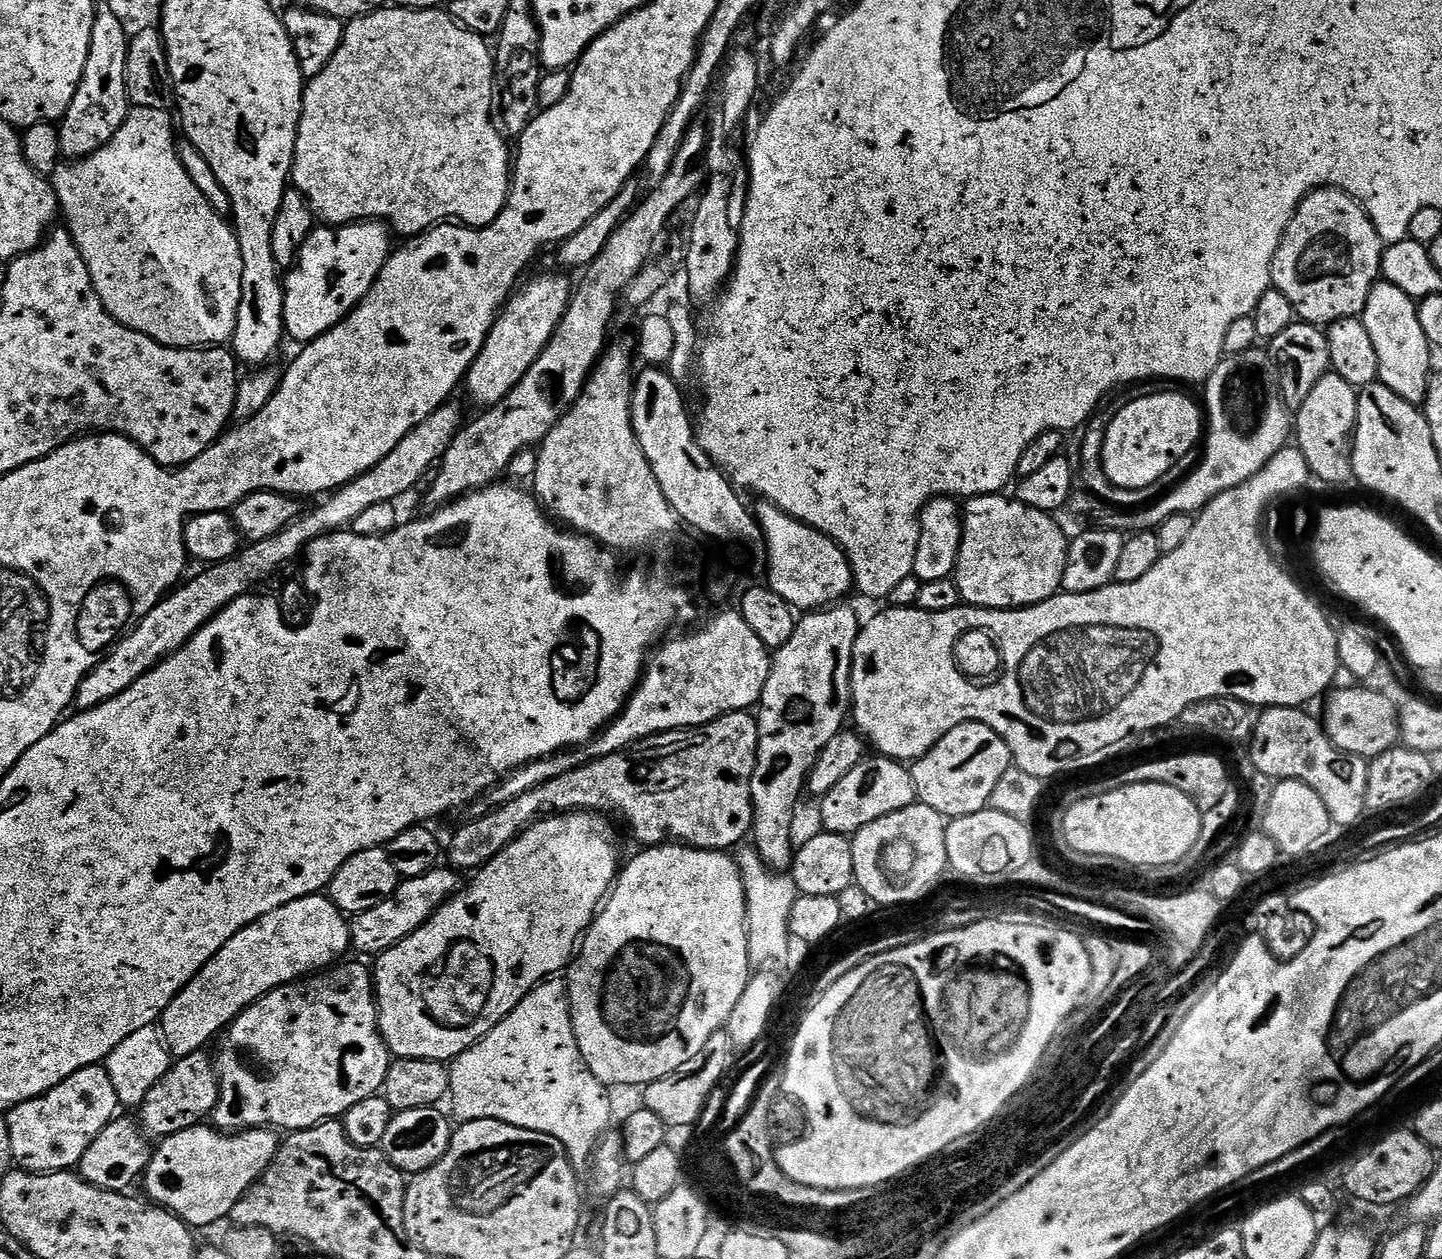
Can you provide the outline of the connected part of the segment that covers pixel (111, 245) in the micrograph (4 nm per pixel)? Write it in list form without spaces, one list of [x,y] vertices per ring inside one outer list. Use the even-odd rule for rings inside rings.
[[[133,107],[128,113],[126,122],[122,122],[122,130],[118,130],[118,134],[114,134],[114,138],[106,142],[106,146],[102,146],[92,156],[85,156],[84,159],[75,162],[62,162],[57,166],[50,177],[52,189],[56,192],[56,203],[62,213],[63,223],[82,254],[82,262],[88,264],[94,290],[98,290],[98,298],[102,298],[102,306],[106,306],[106,310],[118,323],[125,324],[130,330],[138,330],[154,338],[159,344],[165,344],[171,348],[224,346],[231,341],[236,329],[238,306],[242,298],[242,254],[233,225],[225,217],[216,213],[214,206],[206,202],[206,194],[202,194],[202,190],[198,190],[198,186],[190,182],[190,174],[186,174],[180,156],[176,152],[178,136],[177,133],[176,136],[172,133],[172,124],[174,128],[174,120],[169,113]]]

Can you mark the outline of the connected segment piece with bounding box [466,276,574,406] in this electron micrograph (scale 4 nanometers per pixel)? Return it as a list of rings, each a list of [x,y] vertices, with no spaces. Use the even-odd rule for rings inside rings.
[[[536,276],[522,288],[501,308],[478,358],[474,358],[468,368],[466,388],[468,384],[473,402],[479,406],[502,402],[502,398],[506,398],[506,394],[510,394],[510,390],[522,382],[522,374],[534,366],[555,334],[556,327],[562,322],[568,304],[572,301],[574,284],[564,276]]]

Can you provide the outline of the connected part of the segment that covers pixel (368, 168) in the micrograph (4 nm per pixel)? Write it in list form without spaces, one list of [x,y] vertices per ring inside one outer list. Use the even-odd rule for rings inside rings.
[[[389,6],[382,8],[380,11],[363,16],[357,20],[349,20],[344,25],[344,37],[342,38],[342,46],[338,46],[338,54],[334,54],[334,58],[330,58],[330,62],[326,66],[326,70],[322,70],[322,74],[318,74],[312,80],[307,81],[304,90],[304,109],[300,115],[300,129],[296,135],[296,157],[292,163],[291,183],[294,185],[295,191],[300,192],[308,200],[308,205],[312,207],[313,217],[320,216],[325,225],[335,226],[337,224],[355,224],[361,220],[378,220],[388,225],[389,229],[397,237],[411,238],[418,236],[422,232],[428,231],[429,228],[444,222],[459,222],[461,225],[469,228],[485,228],[488,224],[494,223],[498,218],[498,214],[504,210],[504,204],[508,200],[508,190],[510,187],[510,177],[514,172],[514,164],[510,159],[510,148],[508,152],[509,141],[503,132],[496,127],[494,119],[494,85],[496,82],[496,66],[494,63],[494,52],[490,47],[489,41],[485,37],[474,34],[470,30],[466,30],[447,12],[443,7],[431,8],[430,10],[410,10],[409,8],[401,8],[399,6]]]

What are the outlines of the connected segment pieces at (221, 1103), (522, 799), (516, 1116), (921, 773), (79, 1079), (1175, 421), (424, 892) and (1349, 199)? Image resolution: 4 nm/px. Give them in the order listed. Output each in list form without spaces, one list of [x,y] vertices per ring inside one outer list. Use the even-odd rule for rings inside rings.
[[[337,963],[319,974],[313,974],[303,980],[296,981],[294,984],[284,984],[281,988],[275,988],[270,994],[263,996],[257,1004],[250,1005],[228,1025],[226,1035],[219,1041],[219,1044],[221,1043],[220,1053],[215,1053],[214,1056],[214,1067],[220,1077],[220,1097],[216,1103],[216,1108],[212,1111],[210,1120],[217,1129],[225,1132],[242,1133],[249,1130],[281,1130],[280,1128],[285,1128],[285,1133],[288,1134],[301,1132],[307,1128],[313,1128],[315,1124],[320,1124],[323,1120],[335,1120],[343,1117],[344,1112],[350,1110],[350,1106],[362,1102],[362,1098],[377,1095],[383,1089],[390,1063],[390,1053],[388,1045],[380,1036],[374,976],[369,965],[367,968],[364,964],[348,963]]]
[[[751,711],[727,712],[725,716],[719,716],[714,722],[700,728],[663,732],[660,736],[650,736],[646,742],[626,748],[623,752],[588,760],[574,770],[566,770],[566,774],[558,774],[558,778],[550,778],[550,782],[542,782],[542,786],[526,790],[526,794],[518,794],[518,798],[510,802],[495,805],[488,810],[492,812],[485,816],[476,816],[473,820],[466,821],[453,834],[452,841],[446,844],[447,863],[461,873],[471,873],[486,866],[490,858],[500,854],[505,846],[534,822],[569,812],[617,812],[644,846],[679,842],[687,844],[689,848],[705,848],[711,852],[732,850],[732,847],[735,849],[749,839],[752,830],[750,782],[758,754],[759,725],[759,719]]]
[[[563,979],[545,980],[533,992],[526,994],[526,998],[522,998],[522,1002],[518,1002],[518,1006],[514,1006],[514,1010],[506,1014],[498,1026],[494,1026],[494,1030],[451,1061],[448,1073],[451,1115],[456,1115],[457,1121],[497,1120],[522,1130],[550,1134],[550,1138],[558,1138],[558,1142],[562,1142],[577,1177],[584,1178],[591,1173],[596,1146],[610,1128],[608,1123],[612,1120],[612,1104],[608,1101],[609,1089],[594,1078],[590,1066],[586,1066],[578,1050],[578,1038],[572,1025],[572,1008],[568,1004],[568,990]]]
[[[969,722],[950,729],[926,755],[911,765],[910,771],[919,803],[930,806],[942,817],[955,818],[983,812],[989,807],[988,799],[994,794],[994,786],[998,786],[998,778],[1002,778],[1013,764],[1012,751],[996,731],[985,724]]]
[[[86,1066],[58,1082],[44,1096],[22,1102],[6,1113],[13,1161],[26,1172],[67,1172],[75,1169],[94,1138],[117,1115],[118,1105],[107,1067]]]
[[[1180,392],[1137,395],[1106,430],[1103,454],[1106,478],[1114,486],[1137,493],[1151,484],[1160,484],[1163,476],[1179,460],[1186,459],[1196,443],[1201,443],[1202,408],[1197,401],[1196,404]]]
[[[437,866],[421,876],[401,879],[390,898],[378,902],[374,910],[358,912],[351,917],[351,947],[355,951],[357,948],[358,951],[365,952],[369,958],[375,958],[381,952],[390,950],[395,944],[402,942],[410,934],[414,934],[414,930],[423,926],[448,899],[456,895],[462,884],[459,878],[461,879],[451,867]]]
[[[1315,188],[1300,203],[1294,218],[1290,218],[1290,226],[1286,226],[1286,234],[1282,234],[1282,242],[1274,254],[1274,262],[1272,263],[1272,287],[1277,288],[1282,294],[1286,294],[1286,298],[1290,298],[1290,306],[1294,306],[1297,317],[1305,324],[1327,326],[1351,316],[1359,317],[1366,306],[1366,298],[1370,298],[1370,290],[1381,279],[1380,260],[1384,257],[1385,247],[1378,230],[1374,230],[1374,222],[1364,213],[1364,207],[1349,192],[1343,192],[1337,188]]]

